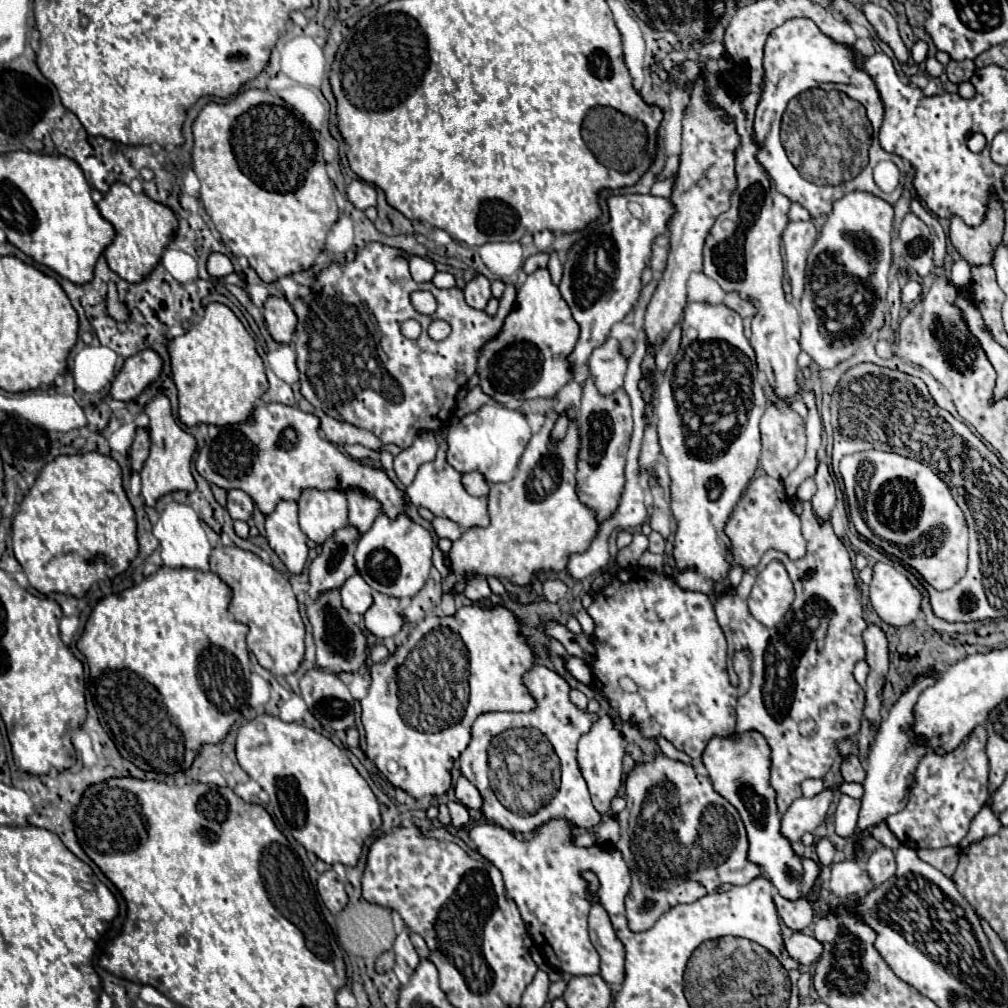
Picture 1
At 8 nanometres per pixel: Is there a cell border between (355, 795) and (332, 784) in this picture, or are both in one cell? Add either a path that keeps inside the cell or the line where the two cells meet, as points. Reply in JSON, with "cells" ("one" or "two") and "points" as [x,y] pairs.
{"cells":"one","points":[[353,800]]}

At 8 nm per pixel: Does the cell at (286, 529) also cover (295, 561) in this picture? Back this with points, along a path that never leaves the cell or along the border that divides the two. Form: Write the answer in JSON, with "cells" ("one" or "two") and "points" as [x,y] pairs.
{"cells":"one","points":[[290,545]]}

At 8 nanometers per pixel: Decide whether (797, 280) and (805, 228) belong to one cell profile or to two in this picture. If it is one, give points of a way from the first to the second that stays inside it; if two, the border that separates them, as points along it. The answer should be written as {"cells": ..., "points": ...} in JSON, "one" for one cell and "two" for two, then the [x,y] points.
{"cells":"one","points":[[800,254]]}

